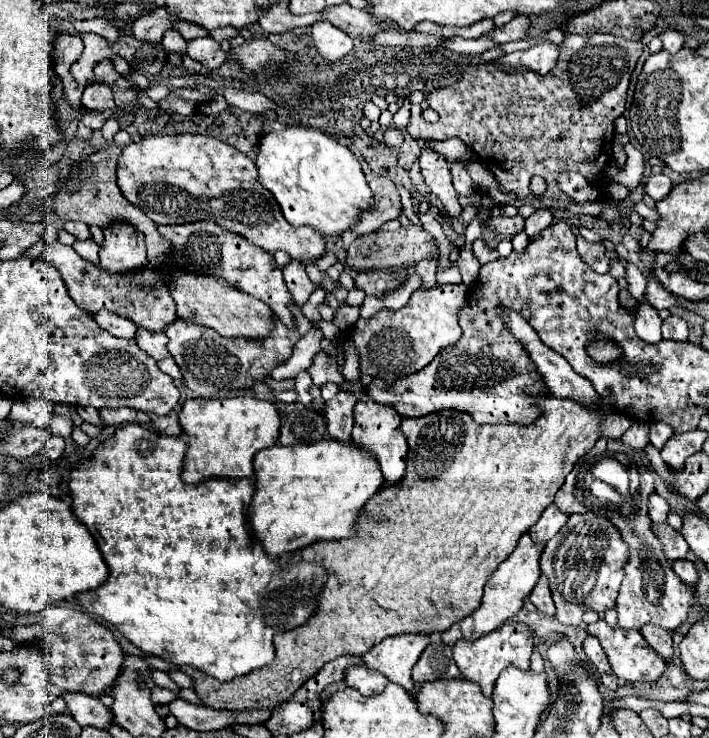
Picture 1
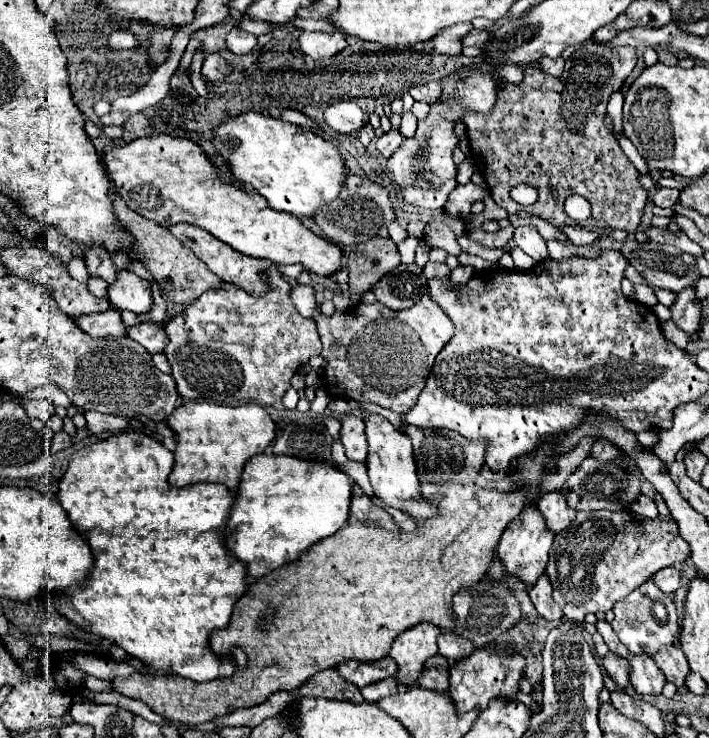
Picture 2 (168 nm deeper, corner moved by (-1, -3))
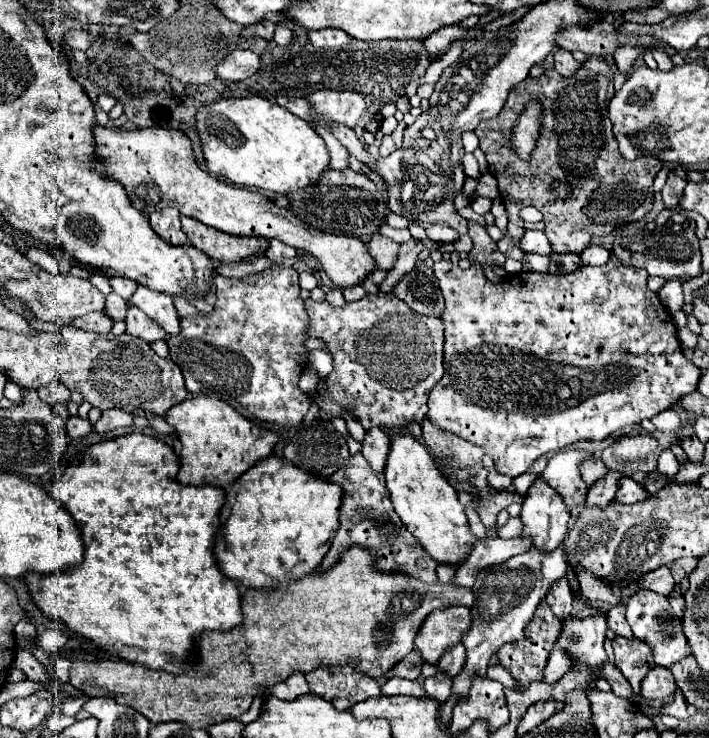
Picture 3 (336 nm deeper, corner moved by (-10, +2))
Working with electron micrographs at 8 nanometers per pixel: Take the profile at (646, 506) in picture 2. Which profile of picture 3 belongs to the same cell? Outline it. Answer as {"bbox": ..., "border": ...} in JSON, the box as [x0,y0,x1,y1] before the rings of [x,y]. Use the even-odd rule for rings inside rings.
{"bbox":[616,477,650,505],"border":[[[624,477],[624,479],[620,481],[620,489],[618,489],[618,493],[616,493],[616,501],[618,501],[618,503],[630,505],[630,503],[646,501],[646,499],[650,499],[650,497],[648,497],[648,493],[644,491],[644,485],[636,483],[636,481],[630,479],[630,477]]]}

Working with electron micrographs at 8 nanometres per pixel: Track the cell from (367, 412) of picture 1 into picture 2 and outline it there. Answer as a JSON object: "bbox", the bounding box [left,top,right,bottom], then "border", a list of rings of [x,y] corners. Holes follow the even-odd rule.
{"bbox":[365,414,437,520],"border":[[[369,414],[365,420],[365,432],[367,432],[367,442],[369,442],[369,454],[367,454],[367,470],[371,478],[371,486],[375,496],[385,502],[387,506],[393,506],[401,510],[403,514],[415,518],[415,520],[427,520],[437,514],[437,506],[429,504],[419,488],[419,478],[417,478],[417,464],[413,458],[413,448],[411,440],[395,430],[393,424],[389,424],[383,416],[379,414]]]}

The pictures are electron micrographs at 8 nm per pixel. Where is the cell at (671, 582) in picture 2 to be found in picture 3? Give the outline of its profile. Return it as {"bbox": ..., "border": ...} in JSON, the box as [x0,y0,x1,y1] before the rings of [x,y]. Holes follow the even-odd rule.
{"bbox":[638,567,676,595],"border":[[[662,567],[662,569],[654,569],[652,573],[646,573],[638,585],[652,589],[656,593],[662,593],[662,595],[670,595],[676,587],[676,581],[672,577],[672,571],[668,567]]]}

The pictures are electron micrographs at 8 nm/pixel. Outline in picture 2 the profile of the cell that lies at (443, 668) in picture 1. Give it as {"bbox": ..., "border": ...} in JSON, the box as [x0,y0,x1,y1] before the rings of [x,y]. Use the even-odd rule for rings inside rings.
{"bbox":[417,654,449,692],"border":[[[439,654],[429,658],[425,672],[417,678],[417,684],[433,692],[445,692],[449,686],[449,662]]]}

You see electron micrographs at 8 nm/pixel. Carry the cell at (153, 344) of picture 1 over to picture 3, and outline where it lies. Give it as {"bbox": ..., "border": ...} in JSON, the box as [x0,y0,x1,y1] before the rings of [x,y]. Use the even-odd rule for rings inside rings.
{"bbox":[126,305,168,343],"border":[[[132,305],[128,307],[128,315],[126,315],[126,333],[140,337],[148,343],[168,337],[168,333],[164,333],[164,329],[160,329],[160,325],[156,325],[148,315],[140,313],[140,309],[136,309]]]}

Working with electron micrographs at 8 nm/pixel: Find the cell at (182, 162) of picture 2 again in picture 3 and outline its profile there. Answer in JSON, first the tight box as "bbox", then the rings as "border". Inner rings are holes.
{"bbox":[94,125,374,287],"border":[[[96,125],[94,137],[96,155],[104,161],[108,177],[124,185],[132,205],[146,217],[154,211],[174,207],[180,211],[180,215],[198,219],[204,225],[230,235],[280,239],[290,247],[314,255],[320,261],[326,275],[340,287],[358,285],[370,271],[374,271],[374,261],[368,255],[366,245],[358,237],[322,233],[318,229],[308,227],[290,209],[278,207],[274,201],[260,195],[258,191],[222,185],[220,179],[200,169],[194,157],[190,137],[186,137],[178,129],[170,131],[162,127],[152,127],[140,131],[126,131]]]}

